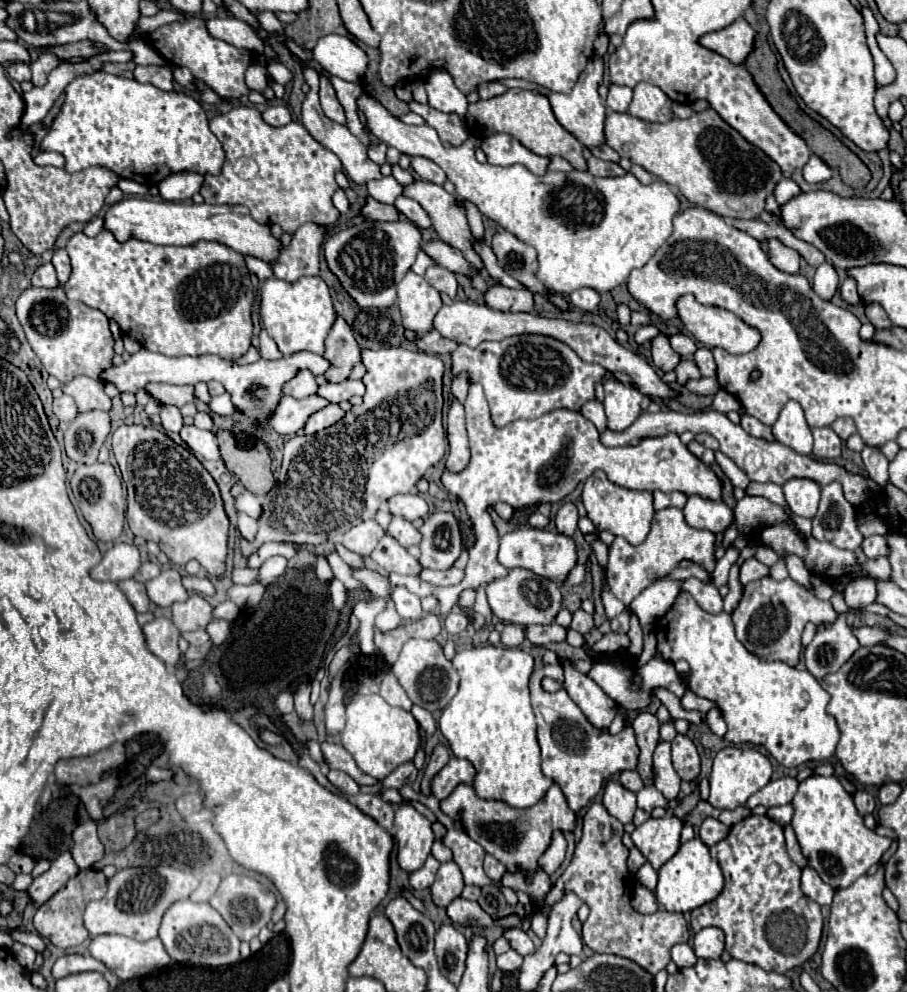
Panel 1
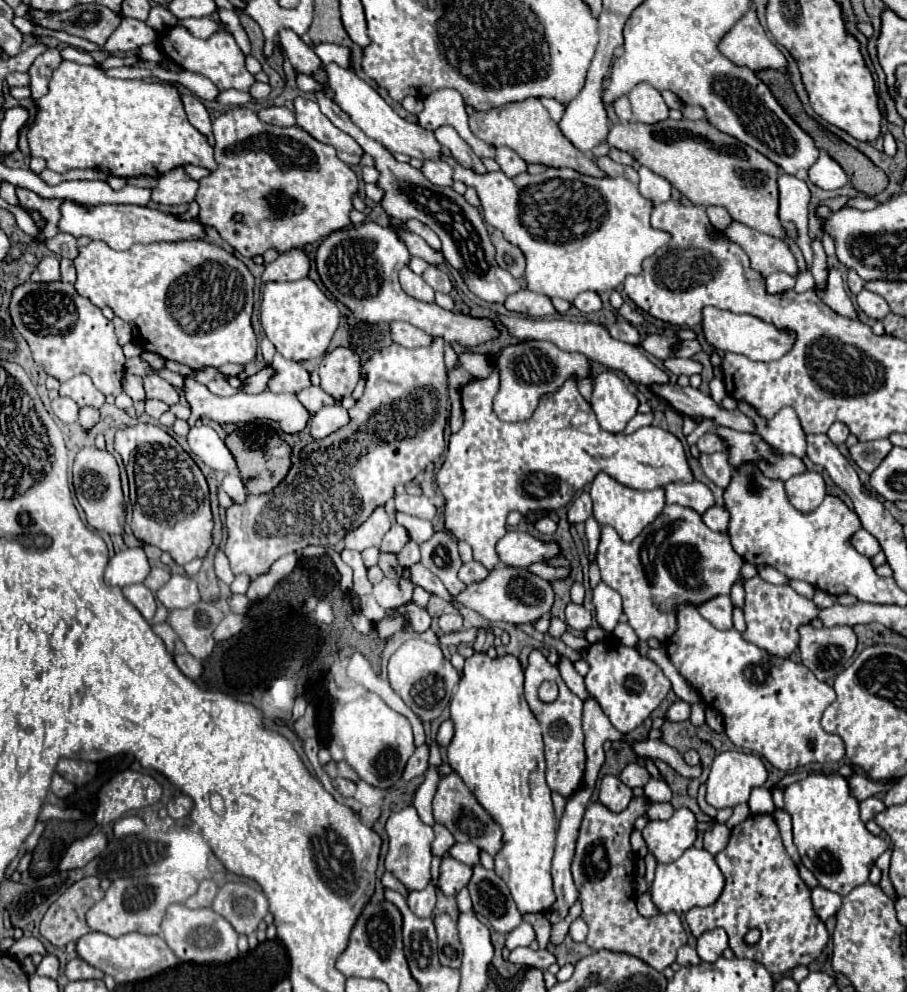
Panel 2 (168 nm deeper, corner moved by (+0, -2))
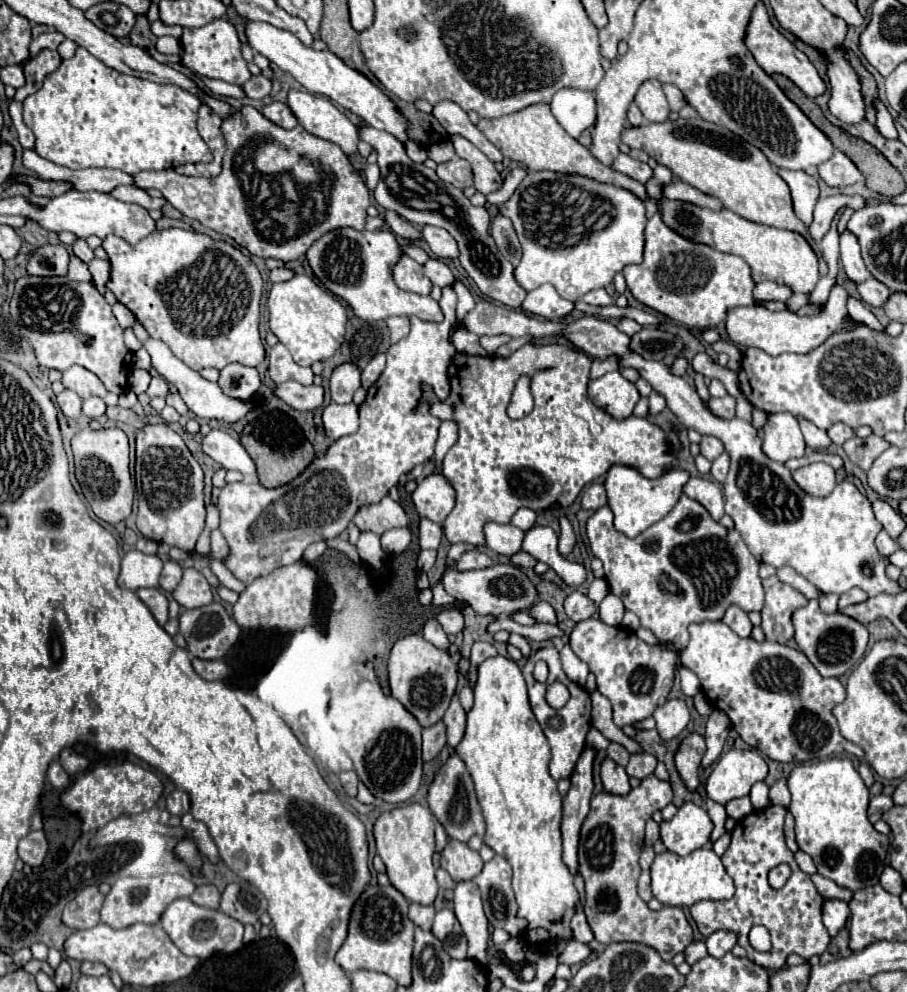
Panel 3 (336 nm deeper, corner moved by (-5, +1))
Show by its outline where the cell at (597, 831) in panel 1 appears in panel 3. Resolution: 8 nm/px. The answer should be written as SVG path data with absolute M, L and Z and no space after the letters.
M649 775L647 779L643 779L641 785L631 789L631 793L625 797L599 793L591 799L591 811L583 823L581 841L579 841L579 873L585 879L585 893L587 893L585 915L591 925L591 931L595 933L595 939L605 945L617 943L617 941L643 943L659 951L663 961L671 961L677 953L683 953L685 947L693 941L693 931L681 907L663 907L661 911L651 911L647 903L637 895L637 879L641 873L639 853L643 849L645 823L655 811L661 811L665 805L669 805L671 797L673 797L671 785L665 781L659 781L655 775Z

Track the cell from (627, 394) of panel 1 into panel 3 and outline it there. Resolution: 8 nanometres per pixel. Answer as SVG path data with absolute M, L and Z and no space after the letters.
M619 371L605 373L597 381L589 383L589 399L615 419L631 417L639 397L641 395L637 387L627 381Z

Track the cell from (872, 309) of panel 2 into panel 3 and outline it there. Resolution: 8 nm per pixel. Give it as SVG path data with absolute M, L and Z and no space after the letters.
M869 277L865 283L857 285L857 291L859 291L861 299L871 307L883 307L887 303L887 299L891 297L891 289L887 285L883 285L881 281L877 281L875 277Z

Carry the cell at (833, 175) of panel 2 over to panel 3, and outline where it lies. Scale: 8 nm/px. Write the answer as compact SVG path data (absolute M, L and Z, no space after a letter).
M835 151L829 161L819 165L819 177L829 187L849 187L859 179L863 179L859 169L853 165L853 161L841 151Z

